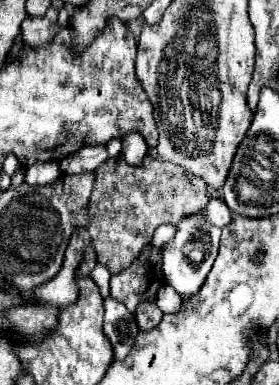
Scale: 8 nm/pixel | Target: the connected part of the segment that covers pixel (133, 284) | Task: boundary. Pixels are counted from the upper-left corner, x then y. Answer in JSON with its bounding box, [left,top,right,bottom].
[111,244,161,312]

